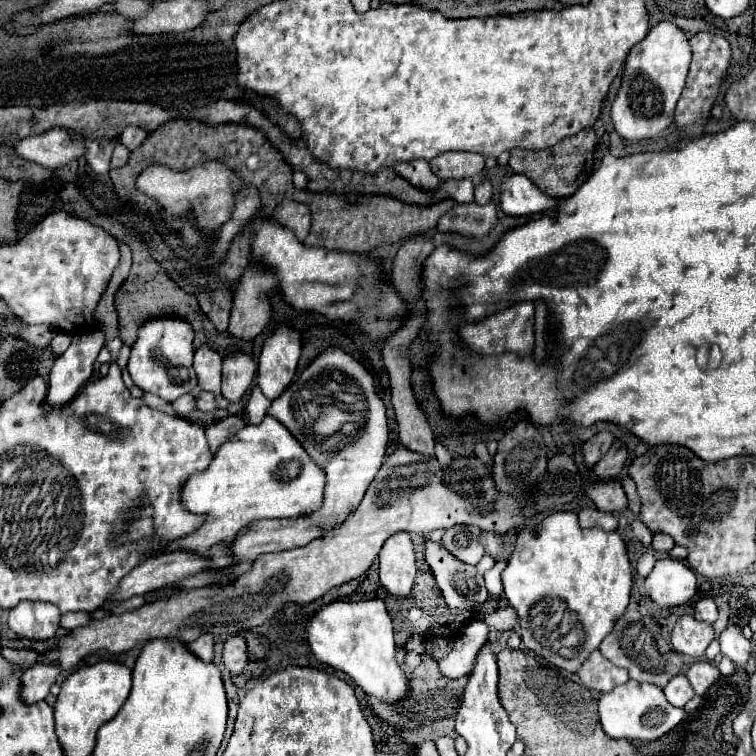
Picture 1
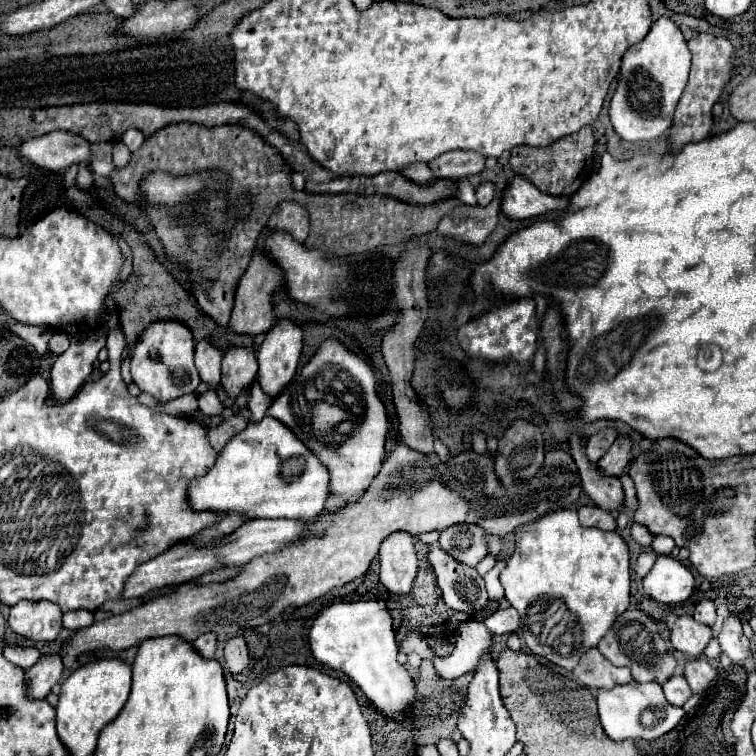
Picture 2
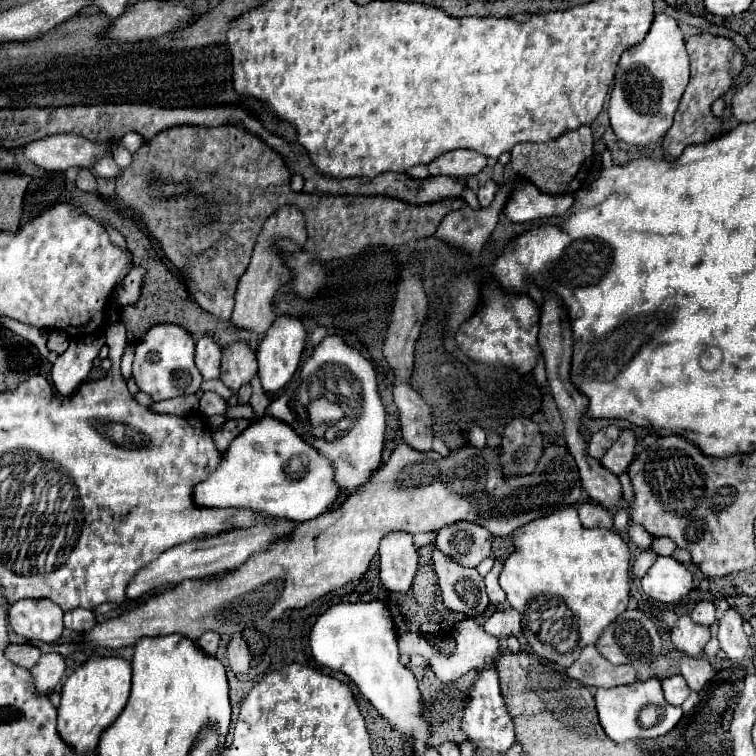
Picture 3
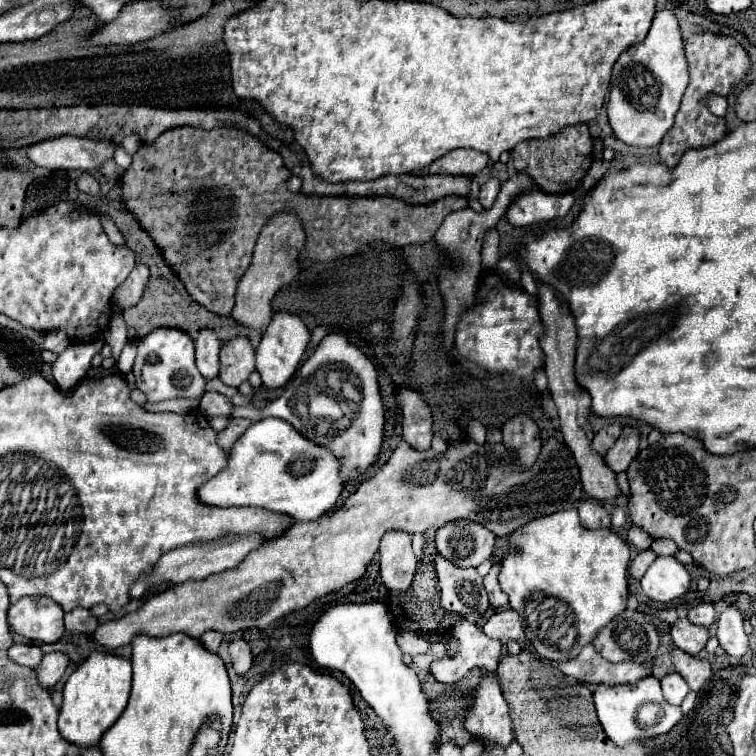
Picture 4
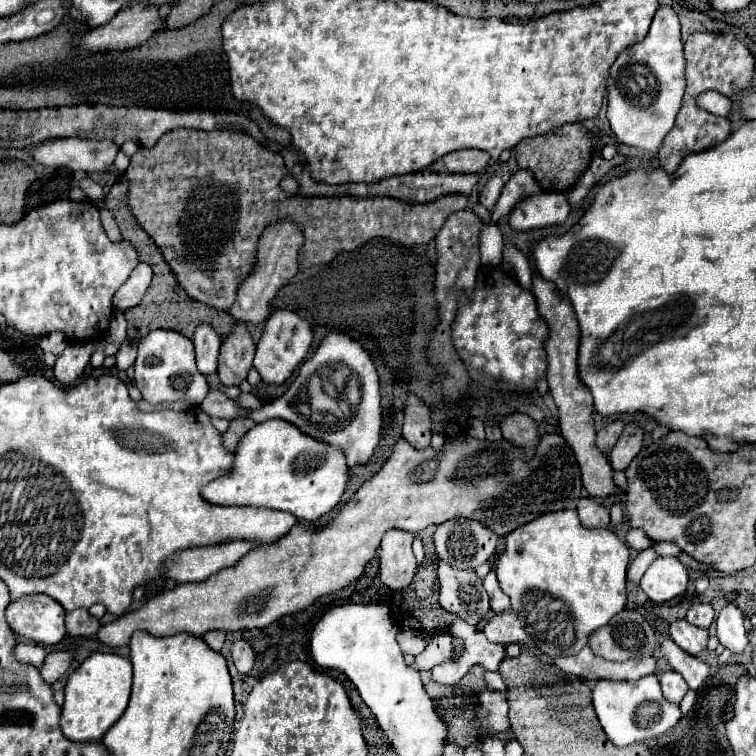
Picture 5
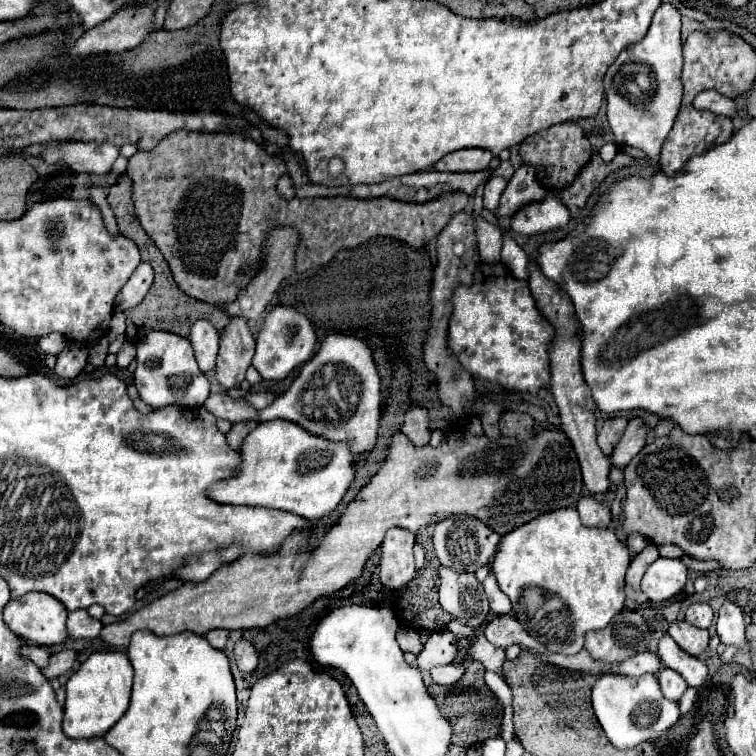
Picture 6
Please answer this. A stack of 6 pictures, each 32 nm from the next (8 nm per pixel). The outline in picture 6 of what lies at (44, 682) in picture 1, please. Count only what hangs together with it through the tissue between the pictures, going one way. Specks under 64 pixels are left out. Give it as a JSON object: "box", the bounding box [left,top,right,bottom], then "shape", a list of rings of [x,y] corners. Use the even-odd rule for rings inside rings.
{"box":[42,650,76,680],"shape":[[[60,650],[50,654],[48,664],[42,668],[42,674],[46,676],[46,680],[54,680],[58,676],[62,676],[64,672],[68,672],[72,668],[76,660],[76,652],[74,650]]]}

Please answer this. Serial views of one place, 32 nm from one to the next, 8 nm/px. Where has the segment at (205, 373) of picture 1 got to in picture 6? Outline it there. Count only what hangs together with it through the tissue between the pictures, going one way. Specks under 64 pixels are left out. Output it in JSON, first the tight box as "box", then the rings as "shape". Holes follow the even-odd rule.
{"box":[188,320,220,372],"shape":[[[198,320],[192,326],[188,340],[192,342],[198,368],[202,372],[214,370],[216,368],[216,356],[218,356],[218,342],[220,342],[216,328],[208,320]]]}

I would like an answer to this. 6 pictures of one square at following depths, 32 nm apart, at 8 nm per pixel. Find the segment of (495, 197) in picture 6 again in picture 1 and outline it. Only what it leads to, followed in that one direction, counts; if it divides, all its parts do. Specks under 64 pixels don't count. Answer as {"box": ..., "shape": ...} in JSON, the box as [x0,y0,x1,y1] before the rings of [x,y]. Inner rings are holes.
{"box":[474,180,492,204],"shape":[[[488,180],[480,182],[476,188],[474,188],[474,200],[478,204],[488,204],[492,198],[492,184]]]}

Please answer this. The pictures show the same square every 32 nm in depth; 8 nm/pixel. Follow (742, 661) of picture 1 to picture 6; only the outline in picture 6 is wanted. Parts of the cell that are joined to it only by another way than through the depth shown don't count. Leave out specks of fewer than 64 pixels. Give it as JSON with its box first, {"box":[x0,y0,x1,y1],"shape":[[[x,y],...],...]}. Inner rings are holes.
{"box":[716,602,746,650],"shape":[[[726,602],[720,608],[718,620],[716,620],[716,628],[718,628],[718,636],[720,636],[722,644],[736,646],[738,650],[742,650],[746,646],[744,614],[742,614],[742,610],[736,604]]]}

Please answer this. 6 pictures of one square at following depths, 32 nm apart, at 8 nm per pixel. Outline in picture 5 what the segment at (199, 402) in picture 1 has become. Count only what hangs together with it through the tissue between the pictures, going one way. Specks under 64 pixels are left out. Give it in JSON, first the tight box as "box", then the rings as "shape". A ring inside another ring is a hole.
{"box":[200,390,240,420],"shape":[[[210,390],[208,396],[202,400],[200,408],[204,412],[208,412],[208,416],[218,416],[218,418],[228,418],[228,420],[234,420],[234,418],[240,416],[238,414],[240,412],[240,406],[234,400],[230,400],[220,390]]]}

